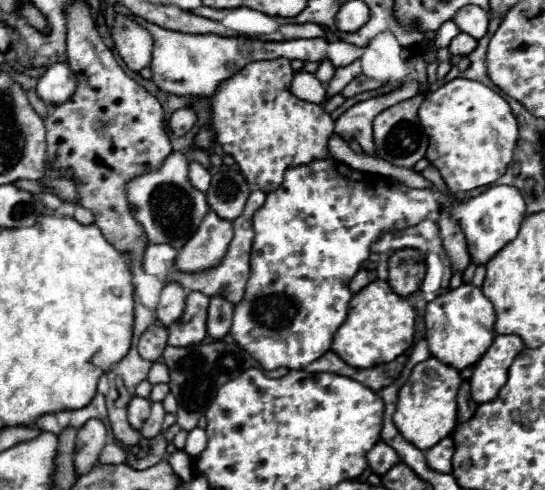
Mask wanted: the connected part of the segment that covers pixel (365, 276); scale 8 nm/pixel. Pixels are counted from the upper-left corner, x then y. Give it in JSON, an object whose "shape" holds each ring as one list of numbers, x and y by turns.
{"shape":[[358,270,358,274,352,278,350,282,350,290,356,294,360,292,364,286,368,286,368,282,374,282,376,280,376,270]]}

